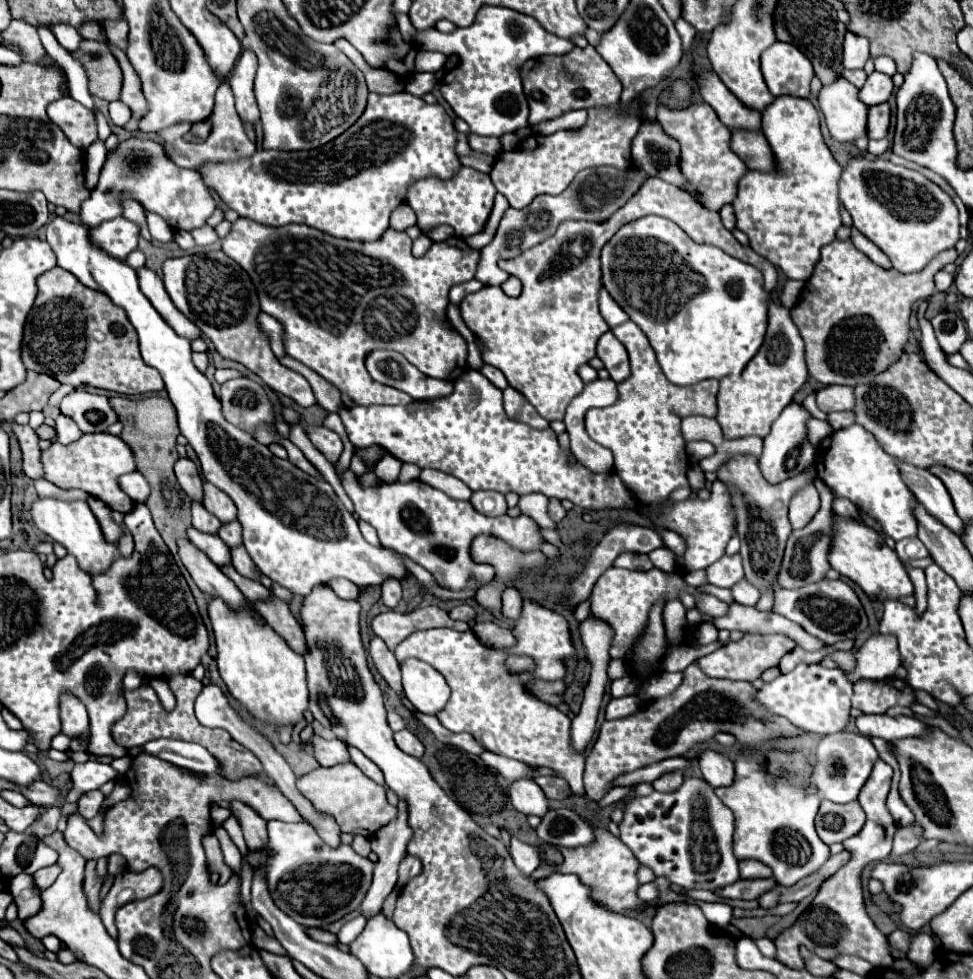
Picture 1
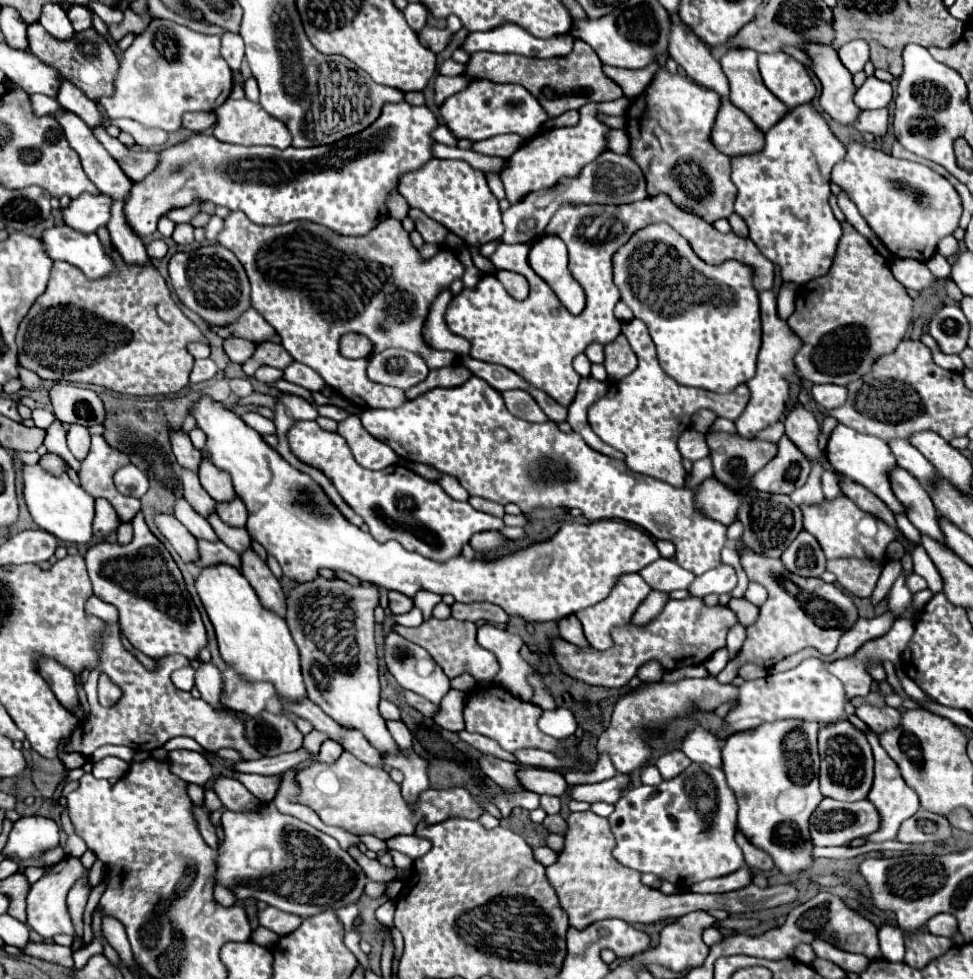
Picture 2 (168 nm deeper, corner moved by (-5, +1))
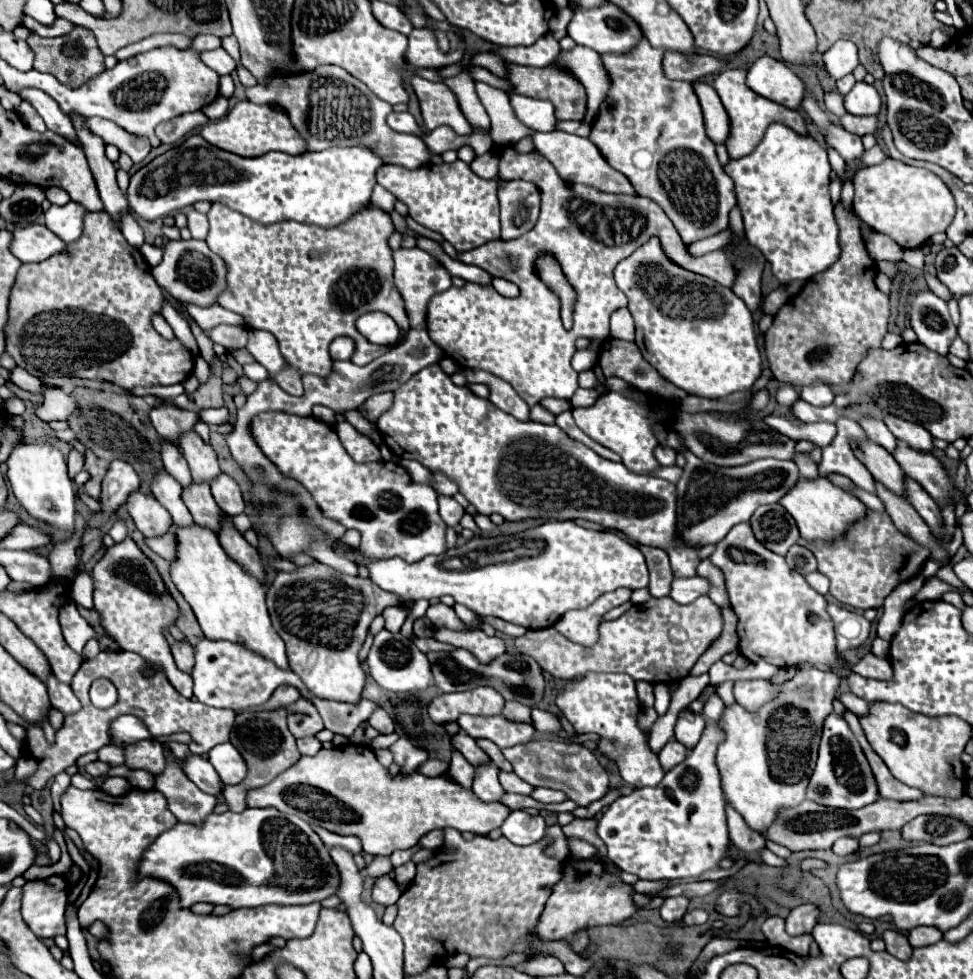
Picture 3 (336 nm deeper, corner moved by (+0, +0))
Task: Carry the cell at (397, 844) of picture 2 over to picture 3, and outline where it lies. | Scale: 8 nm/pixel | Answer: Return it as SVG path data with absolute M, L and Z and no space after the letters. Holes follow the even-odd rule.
M432 830L428 836L424 836L424 838L420 840L420 846L422 846L422 848L436 850L436 848L442 846L442 842L444 842L444 830Z

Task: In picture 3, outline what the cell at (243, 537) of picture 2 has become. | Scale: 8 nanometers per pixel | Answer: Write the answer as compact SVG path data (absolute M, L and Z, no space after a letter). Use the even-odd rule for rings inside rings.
M192 482L182 490L182 500L190 510L196 524L202 524L214 532L220 528L220 508L210 494L210 484Z

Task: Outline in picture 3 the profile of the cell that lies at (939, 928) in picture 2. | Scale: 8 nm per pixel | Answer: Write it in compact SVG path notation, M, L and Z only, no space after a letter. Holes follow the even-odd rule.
M914 928L908 932L908 942L912 948L930 946L930 944L938 942L940 938L942 938L942 934L936 928Z

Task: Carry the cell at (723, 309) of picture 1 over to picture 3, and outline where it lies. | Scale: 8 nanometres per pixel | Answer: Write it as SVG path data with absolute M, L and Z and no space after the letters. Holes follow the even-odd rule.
M648 240L648 244L624 258L616 266L614 278L618 288L628 296L628 310L636 322L636 344L644 360L650 362L664 380L682 388L686 394L718 400L734 392L750 390L760 378L762 356L756 344L754 318L744 300L730 292L730 288L684 268L676 268L676 264L664 256L658 240Z

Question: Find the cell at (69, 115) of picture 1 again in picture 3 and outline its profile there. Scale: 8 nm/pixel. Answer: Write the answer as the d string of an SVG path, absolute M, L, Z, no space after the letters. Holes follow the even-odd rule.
M22 102L22 104L20 104L18 114L20 114L20 118L24 120L24 124L26 124L30 130L44 132L44 120L38 116L38 112L36 112L28 102Z

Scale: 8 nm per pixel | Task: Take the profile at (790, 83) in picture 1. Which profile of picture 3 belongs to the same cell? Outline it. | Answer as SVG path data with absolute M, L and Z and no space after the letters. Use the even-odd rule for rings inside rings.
M768 56L752 64L746 74L746 86L756 94L792 110L796 110L804 98L802 80L782 62Z

